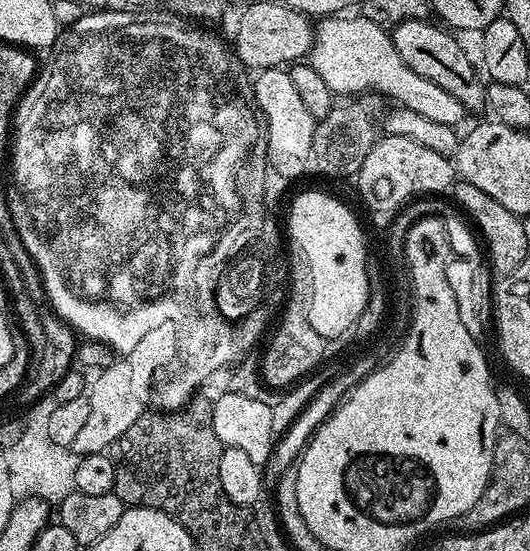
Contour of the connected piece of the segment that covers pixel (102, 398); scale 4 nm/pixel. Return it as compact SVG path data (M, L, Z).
M115 360L92 380L87 390L89 411L87 420L83 423L82 430L77 433L71 447L73 453L80 456L83 454L104 454L108 451L135 420L142 418L147 412L151 402L151 382L148 377L137 378L133 366L129 362Z

